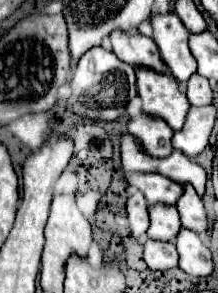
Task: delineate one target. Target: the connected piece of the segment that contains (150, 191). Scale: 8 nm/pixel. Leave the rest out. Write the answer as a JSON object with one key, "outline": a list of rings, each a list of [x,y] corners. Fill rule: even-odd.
{"outline":[[[129,174],[127,184],[137,186],[149,206],[153,204],[177,204],[177,198],[183,192],[181,184],[175,184],[175,180],[167,180],[165,176],[159,174]]]}

